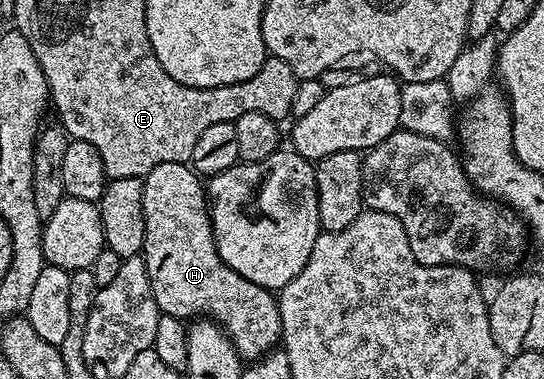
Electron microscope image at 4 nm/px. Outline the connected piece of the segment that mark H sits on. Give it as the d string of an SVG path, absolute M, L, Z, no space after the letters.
M163 162L143 179L143 218L147 222L143 255L157 309L186 322L208 318L220 324L242 361L260 360L274 351L281 338L277 296L270 289L255 286L255 282L247 282L243 274L235 274L219 258L202 177L189 164Z

